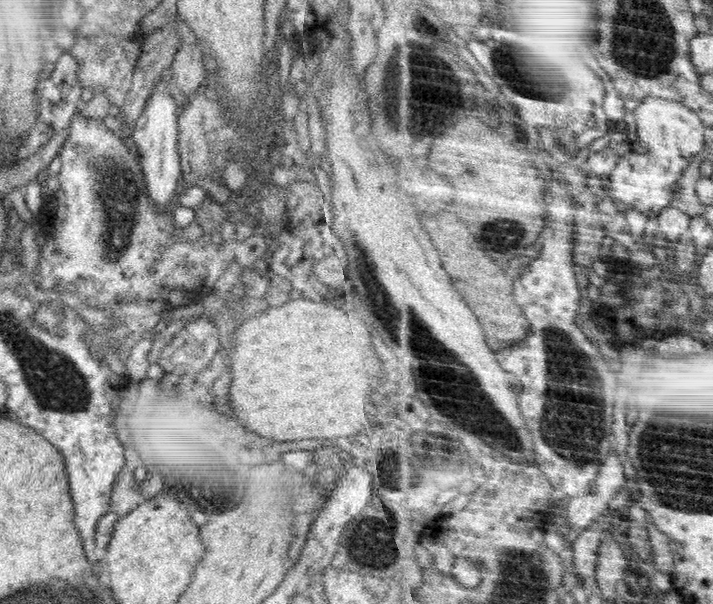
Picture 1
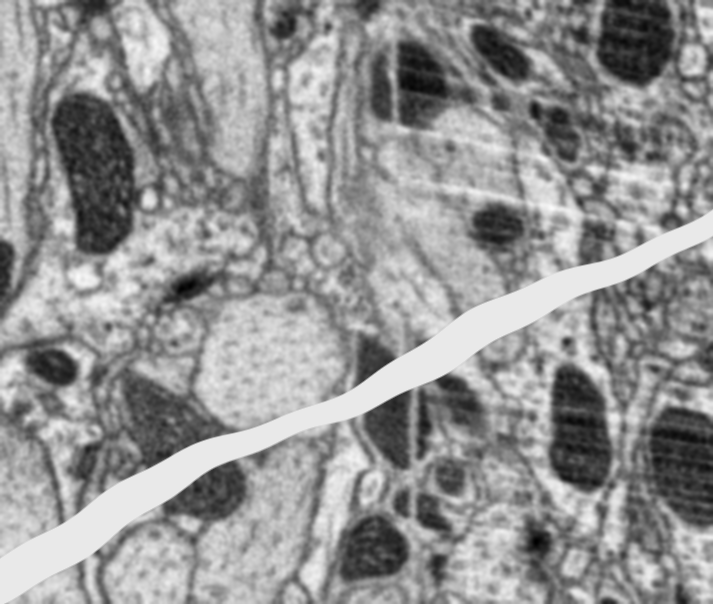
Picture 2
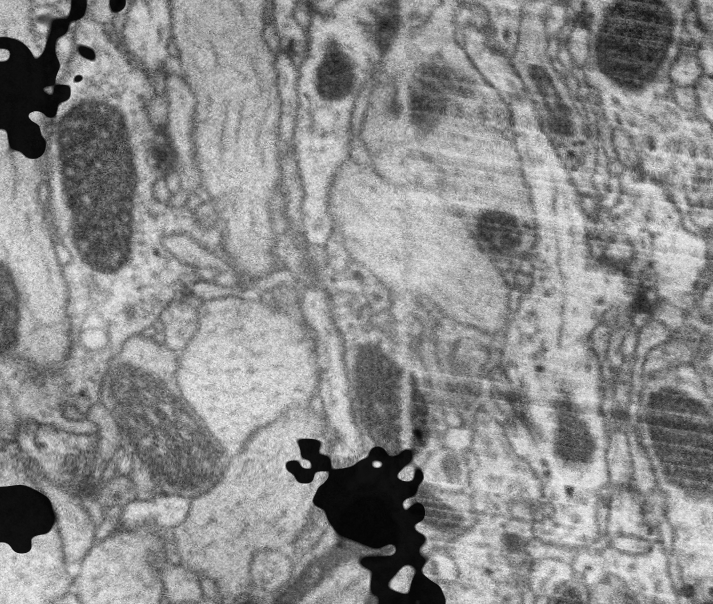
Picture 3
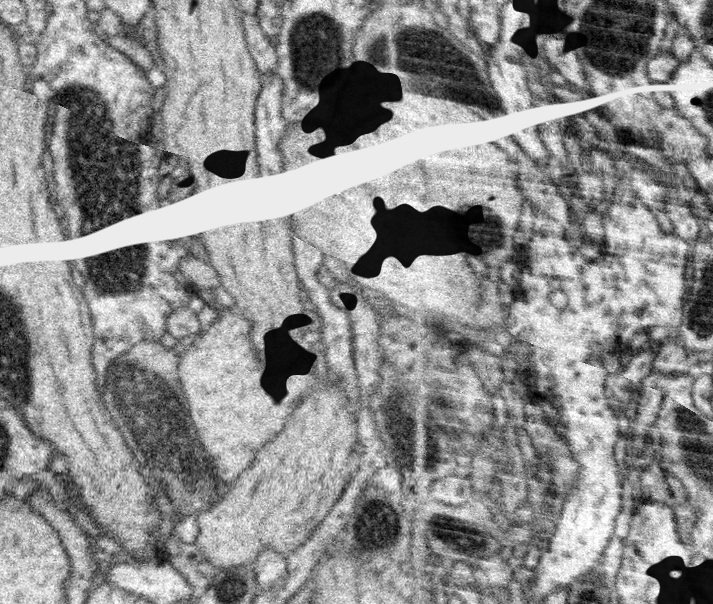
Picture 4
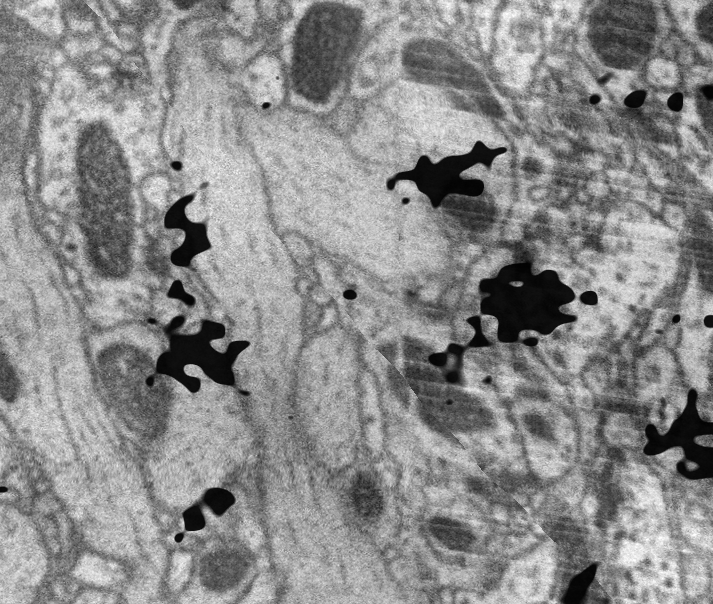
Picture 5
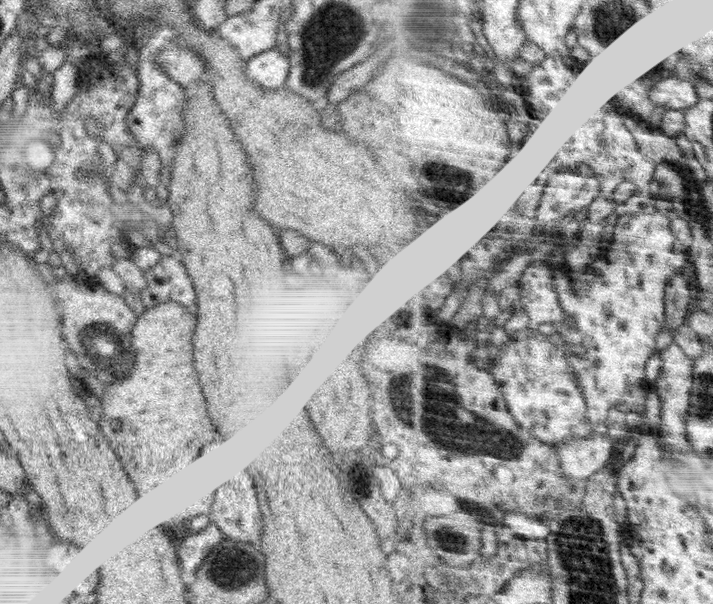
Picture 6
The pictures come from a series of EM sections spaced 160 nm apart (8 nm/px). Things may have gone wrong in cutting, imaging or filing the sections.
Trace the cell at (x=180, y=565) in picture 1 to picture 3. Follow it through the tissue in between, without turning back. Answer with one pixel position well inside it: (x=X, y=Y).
(x=119, y=586)

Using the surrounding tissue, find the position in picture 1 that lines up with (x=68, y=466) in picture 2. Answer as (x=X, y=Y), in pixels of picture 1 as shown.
(x=78, y=492)

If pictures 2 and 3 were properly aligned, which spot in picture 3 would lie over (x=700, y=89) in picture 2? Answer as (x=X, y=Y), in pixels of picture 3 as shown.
(x=704, y=97)

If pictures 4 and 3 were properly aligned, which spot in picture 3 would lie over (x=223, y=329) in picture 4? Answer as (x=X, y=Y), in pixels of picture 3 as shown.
(x=209, y=312)

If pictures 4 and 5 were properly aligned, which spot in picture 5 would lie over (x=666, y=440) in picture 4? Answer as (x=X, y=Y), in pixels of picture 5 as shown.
(x=644, y=409)

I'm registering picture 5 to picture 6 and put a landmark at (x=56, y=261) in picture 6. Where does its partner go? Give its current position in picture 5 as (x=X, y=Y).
(x=73, y=280)

